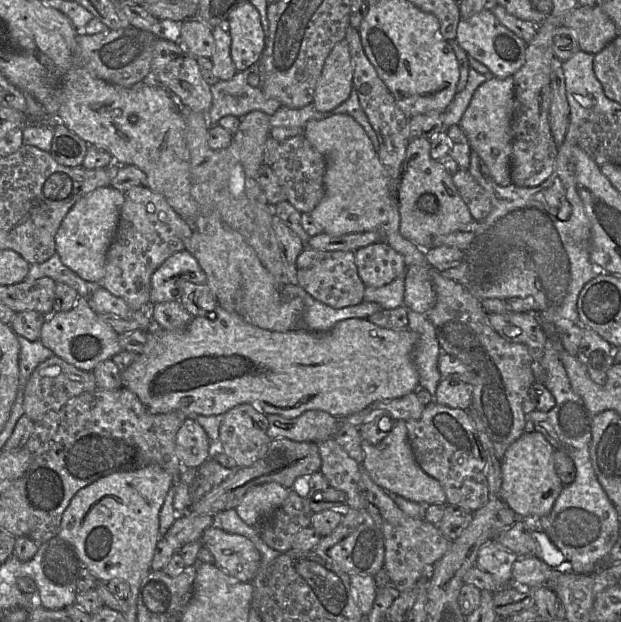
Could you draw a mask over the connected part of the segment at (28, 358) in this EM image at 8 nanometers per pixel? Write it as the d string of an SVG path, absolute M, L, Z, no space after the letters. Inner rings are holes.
M17 336L17 338L20 344L19 383L17 391L22 396L34 369L45 360L53 357L54 353L45 347L40 340L30 341L22 336Z

